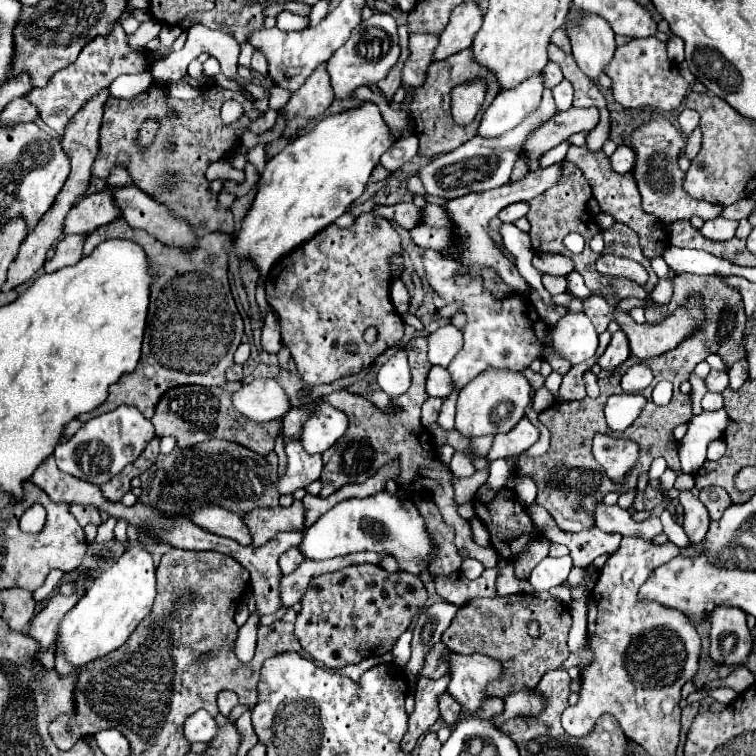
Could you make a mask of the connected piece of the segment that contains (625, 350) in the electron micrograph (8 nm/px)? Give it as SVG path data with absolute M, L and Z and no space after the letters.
M617 331L617 333L613 333L609 347L607 347L605 353L599 357L597 363L601 365L601 369L613 369L613 367L617 367L619 363L623 363L629 355L631 355L629 339L625 337L623 331Z

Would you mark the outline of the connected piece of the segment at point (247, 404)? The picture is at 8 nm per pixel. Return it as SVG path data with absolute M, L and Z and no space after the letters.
M255 379L233 393L233 405L251 421L271 421L285 417L291 409L289 395L275 379Z

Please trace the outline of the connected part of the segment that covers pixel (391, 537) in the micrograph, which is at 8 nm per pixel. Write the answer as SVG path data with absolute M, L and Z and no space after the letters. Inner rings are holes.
M401 489L399 495L391 495L381 491L367 499L345 499L329 509L323 517L319 517L311 527L303 531L303 541L299 545L301 553L309 559L333 559L357 551L387 551L389 555L397 557L399 569L419 575L423 567L427 567L429 555L433 553L433 541L427 535L425 521L419 515L413 501ZM401 499L405 499L401 503Z

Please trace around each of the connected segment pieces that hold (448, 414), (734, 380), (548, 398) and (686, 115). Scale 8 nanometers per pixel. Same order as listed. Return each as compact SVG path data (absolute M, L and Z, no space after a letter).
M457 391L449 395L449 399L443 401L441 413L439 413L439 425L443 429L453 429L453 419L455 419L455 401L457 401Z
M741 359L741 361L737 361L733 367L731 367L731 371L729 371L729 387L733 389L733 391L737 391L737 389L741 389L741 385L747 381L749 377L747 377L747 361L745 359Z
M542 387L535 391L532 407L538 414L553 406L554 403L555 400L547 388Z
M683 109L679 113L677 121L679 121L679 127L681 127L683 135L689 135L699 125L699 113L697 111L691 111L691 109Z

